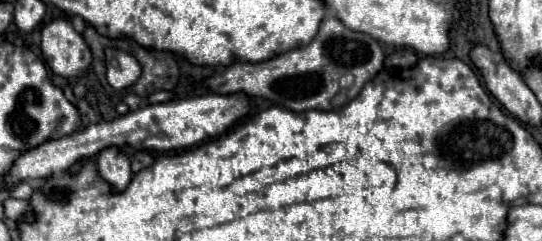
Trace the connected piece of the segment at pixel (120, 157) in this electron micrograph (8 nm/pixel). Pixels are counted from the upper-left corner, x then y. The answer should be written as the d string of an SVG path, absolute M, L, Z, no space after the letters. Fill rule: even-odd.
M109 147L97 155L97 169L101 179L109 183L111 191L121 193L131 181L131 159L117 147Z

